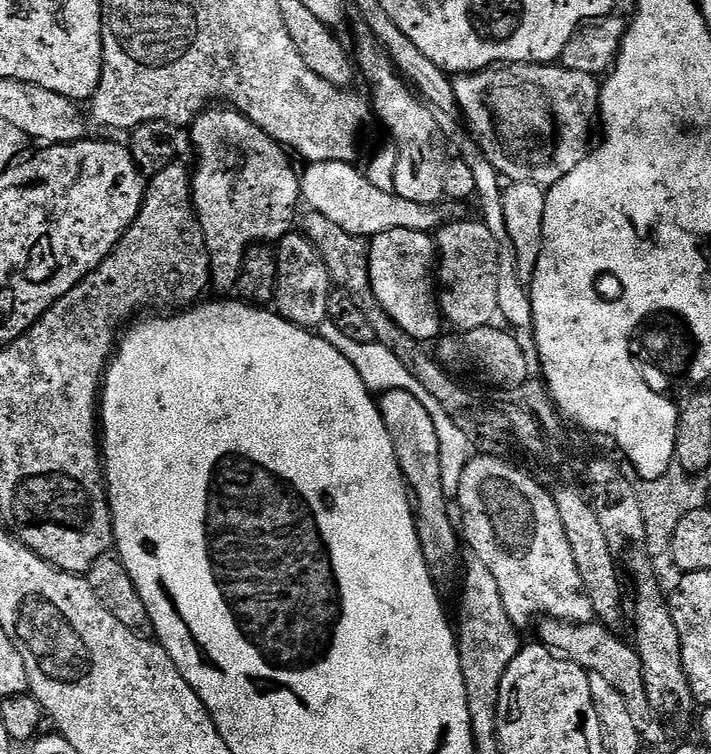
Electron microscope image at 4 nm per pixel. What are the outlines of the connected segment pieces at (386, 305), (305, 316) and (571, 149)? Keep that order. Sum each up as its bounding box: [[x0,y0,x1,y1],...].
[[368,230,442,341],[274,230,334,329],[526,62,601,186]]

